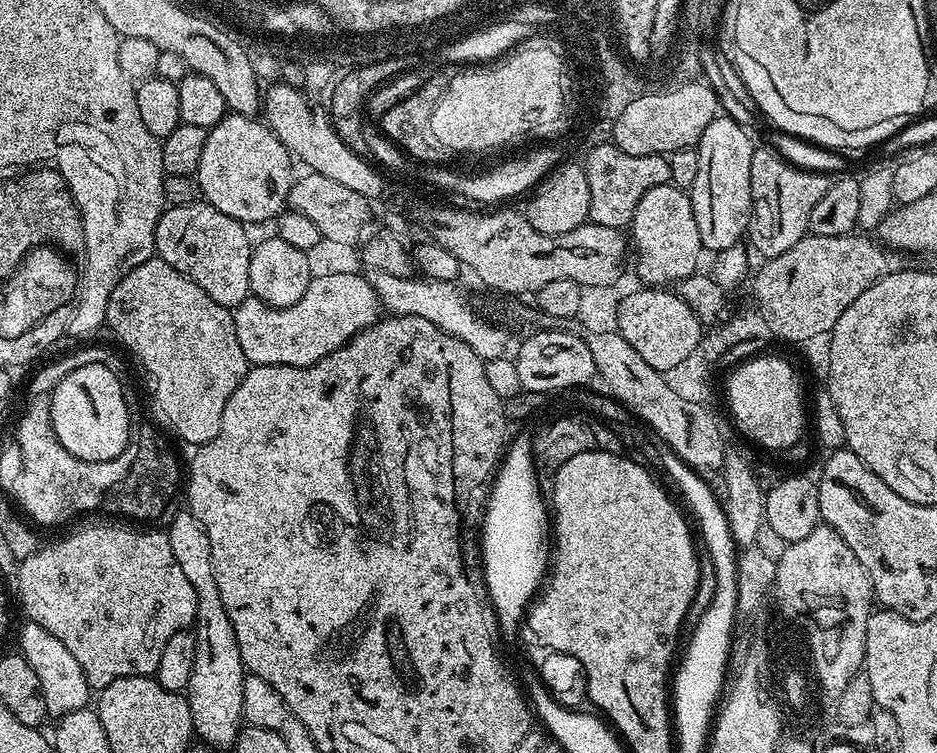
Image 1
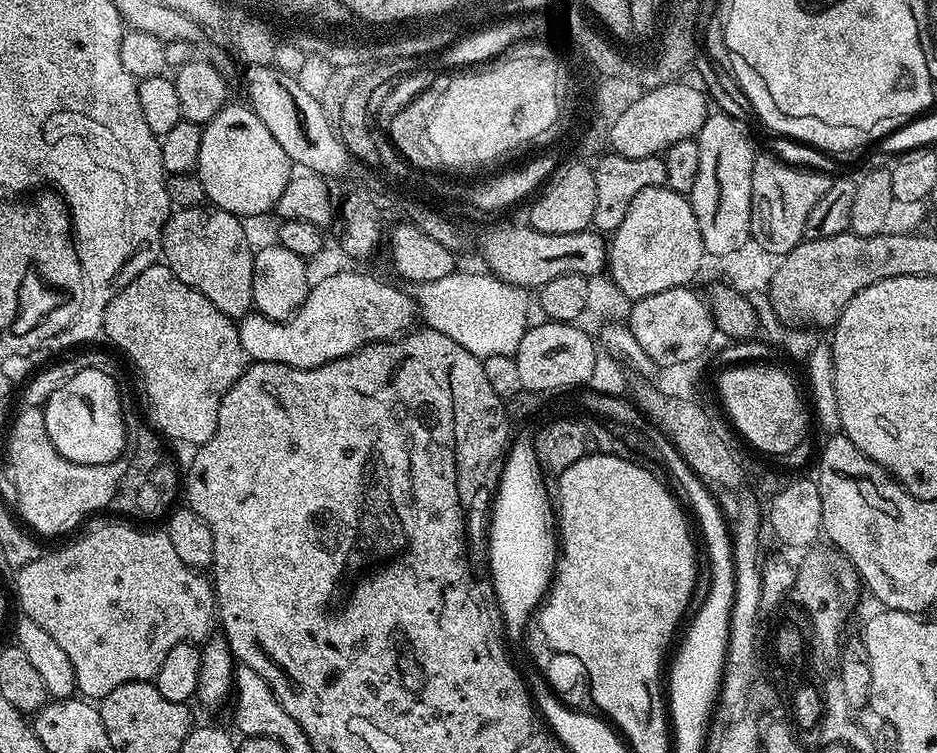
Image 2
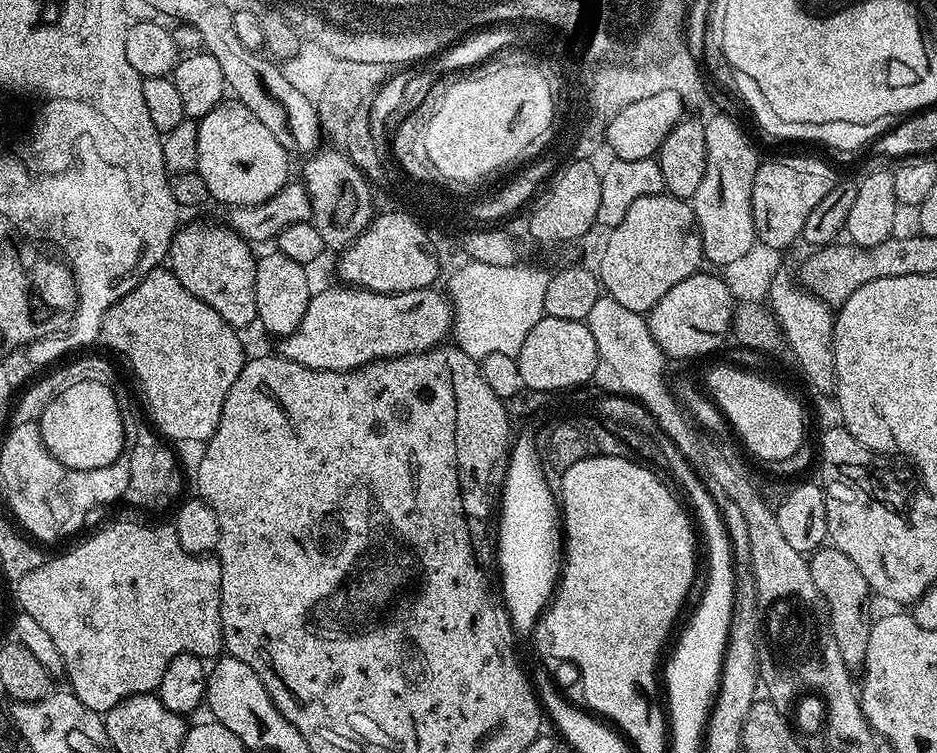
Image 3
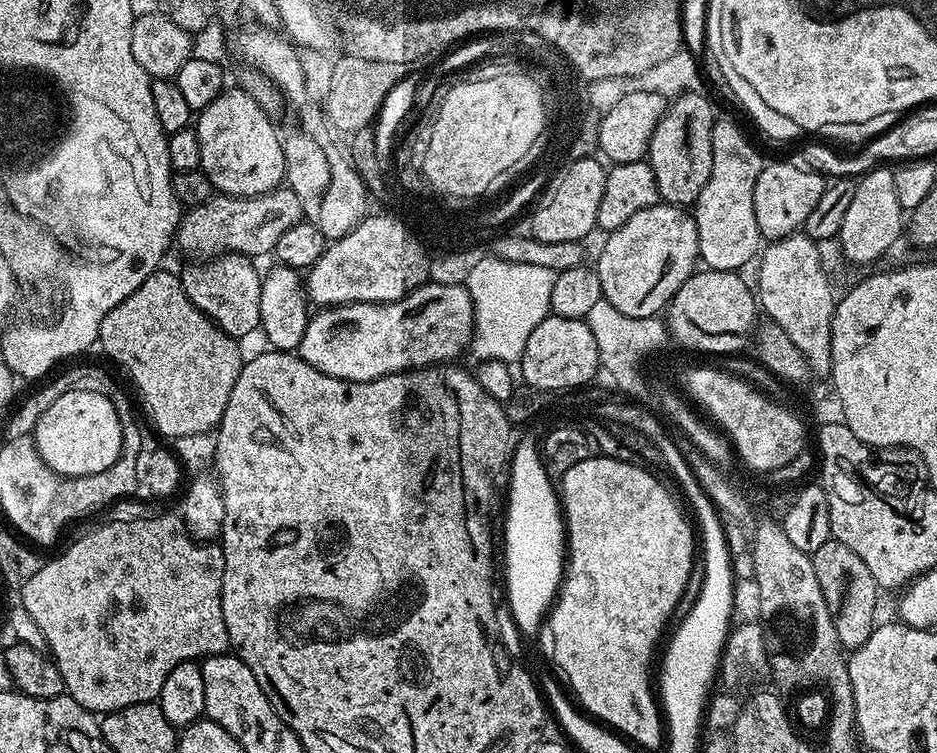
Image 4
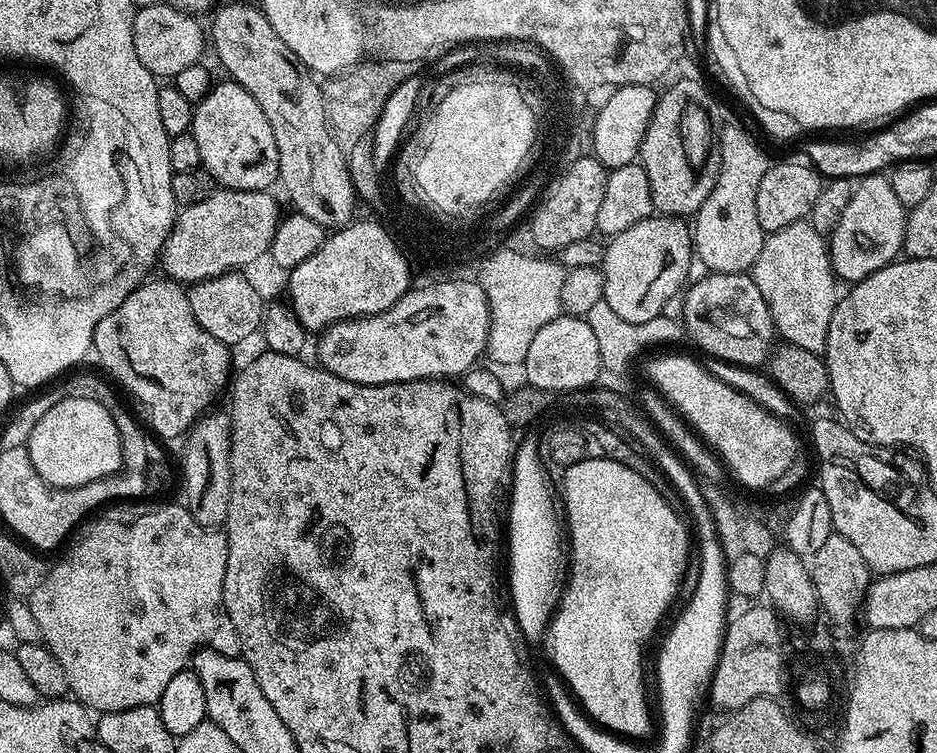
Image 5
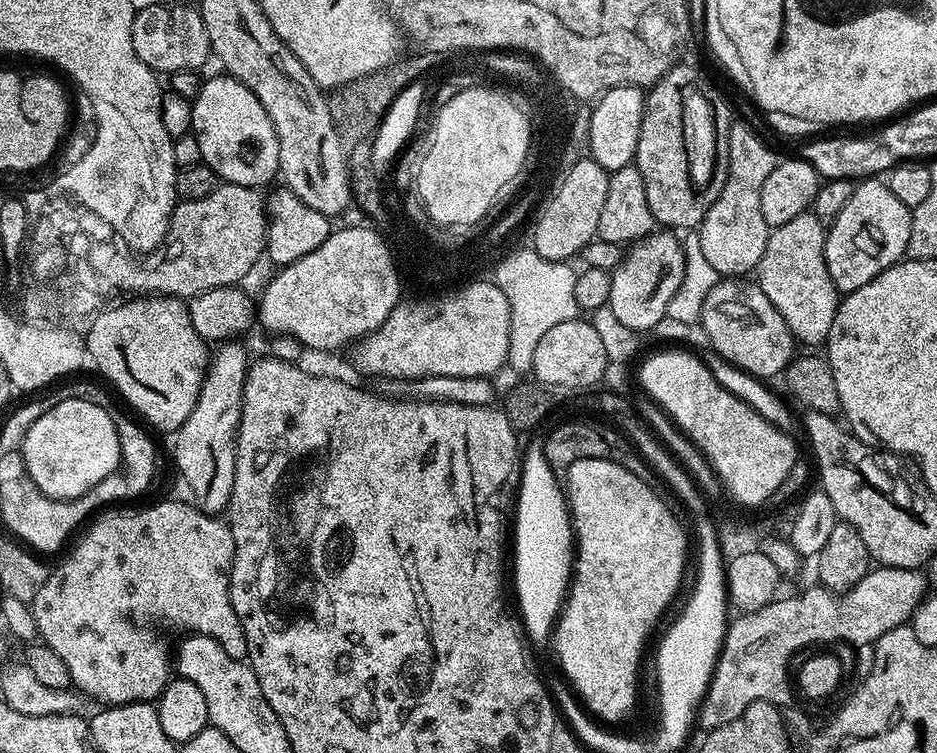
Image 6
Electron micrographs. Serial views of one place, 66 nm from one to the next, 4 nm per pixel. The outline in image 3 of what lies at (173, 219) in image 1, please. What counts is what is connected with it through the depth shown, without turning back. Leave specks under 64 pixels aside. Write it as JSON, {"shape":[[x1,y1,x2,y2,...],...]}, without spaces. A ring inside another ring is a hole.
{"shape":[[220,224,177,227,171,237,166,260,178,282,182,282,194,298,202,298,210,310,218,310,218,315,226,318,231,328,244,330,247,324,257,323,254,274,258,256,252,253,253,245,249,241,243,240,233,228]]}

